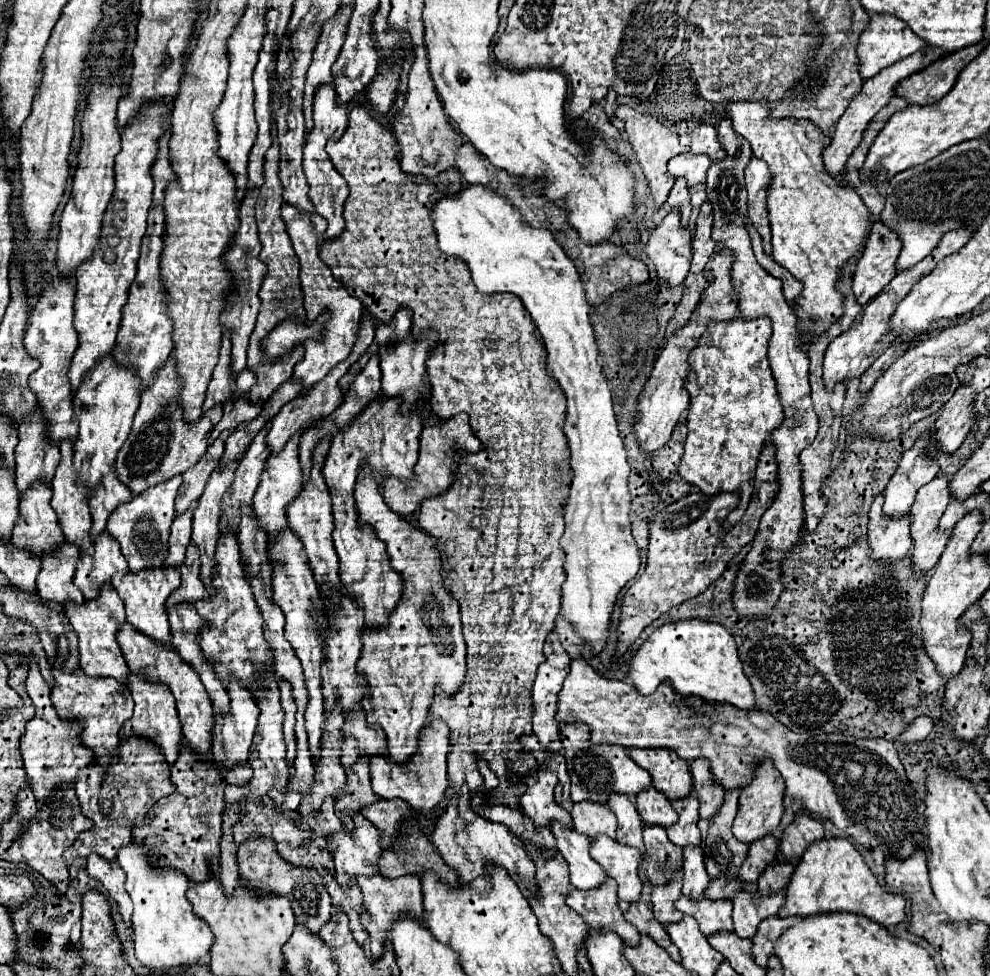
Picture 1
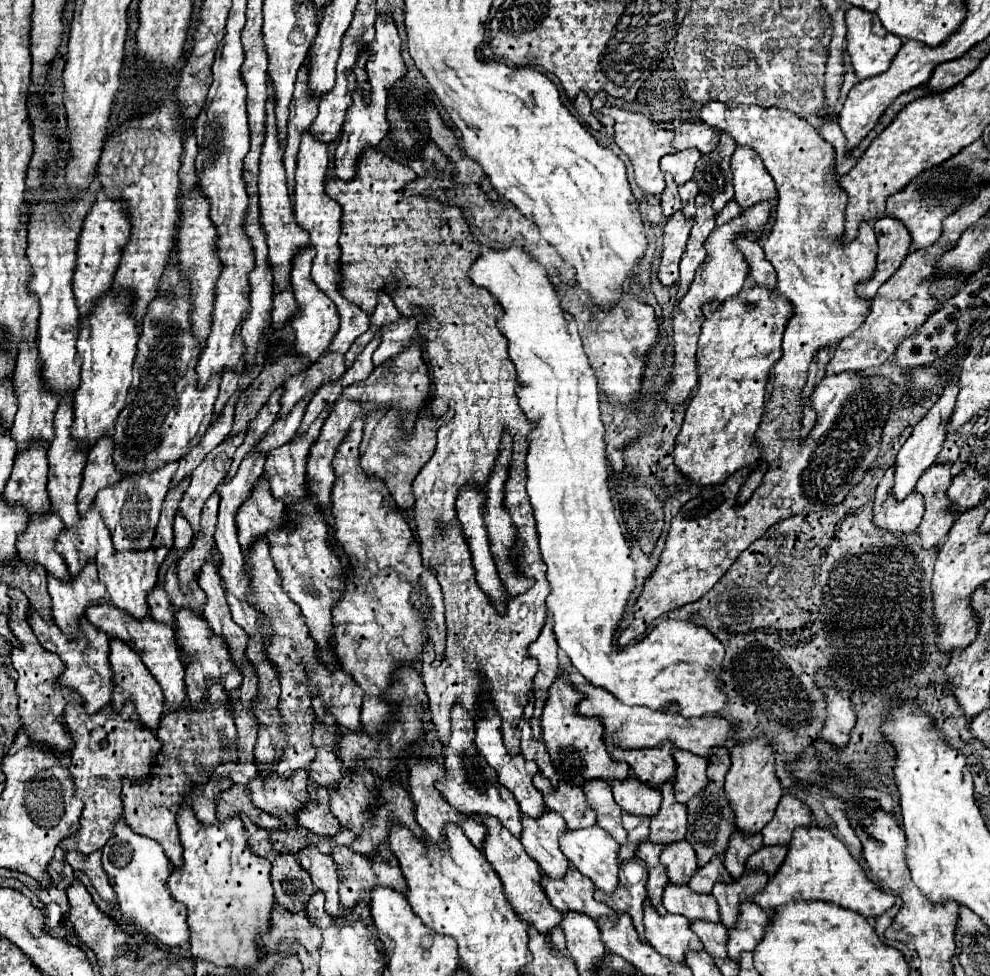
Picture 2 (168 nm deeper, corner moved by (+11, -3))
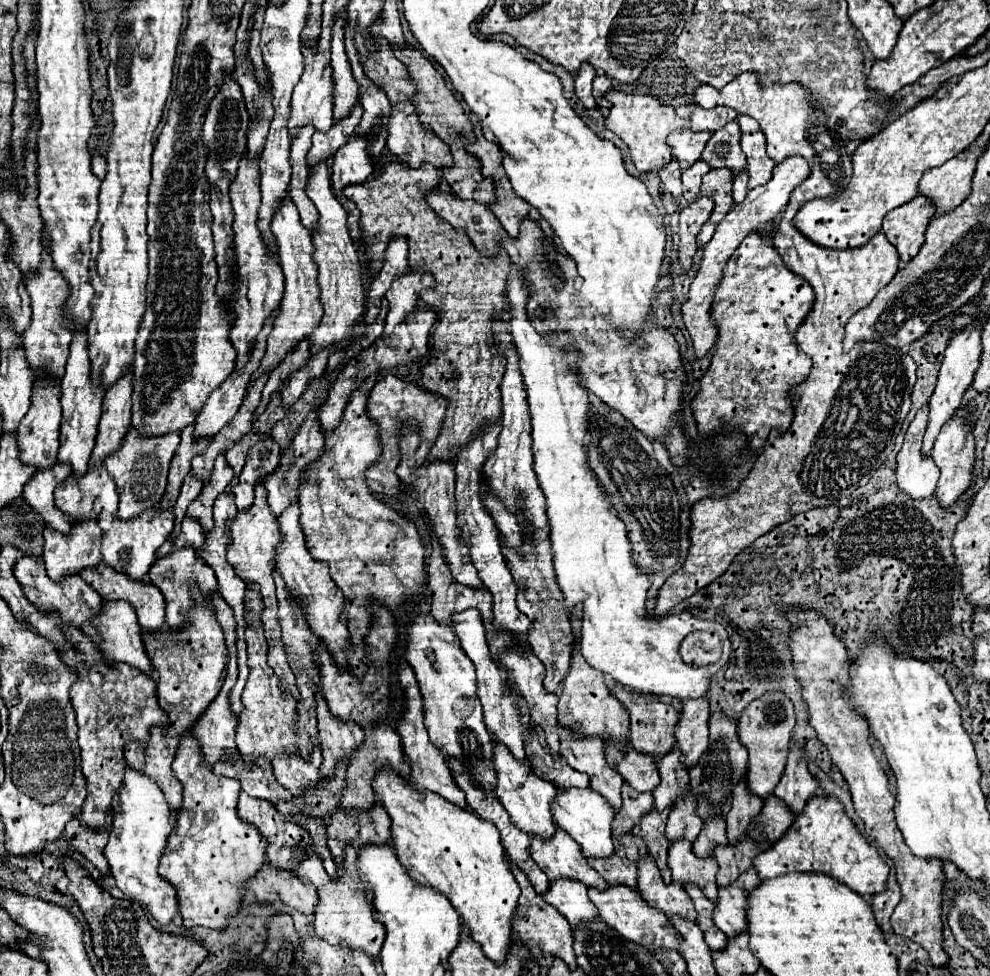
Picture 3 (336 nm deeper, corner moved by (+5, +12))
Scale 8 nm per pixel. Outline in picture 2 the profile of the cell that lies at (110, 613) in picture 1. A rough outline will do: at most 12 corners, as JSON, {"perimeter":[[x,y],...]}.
{"perimeter":[[94,560],[68,582],[48,576],[54,622],[70,636],[90,602],[106,602]]}

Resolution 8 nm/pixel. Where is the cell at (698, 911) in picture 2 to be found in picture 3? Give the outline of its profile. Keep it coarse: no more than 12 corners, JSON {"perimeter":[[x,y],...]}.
{"perimeter":[[674,841],[668,867],[674,883],[694,883],[718,901],[718,865],[700,859],[688,841]]}

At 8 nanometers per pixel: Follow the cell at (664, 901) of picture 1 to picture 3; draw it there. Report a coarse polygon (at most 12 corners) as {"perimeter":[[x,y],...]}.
{"perimeter":[[646,813],[638,837],[644,839],[666,885],[668,839],[664,835],[668,813]]}

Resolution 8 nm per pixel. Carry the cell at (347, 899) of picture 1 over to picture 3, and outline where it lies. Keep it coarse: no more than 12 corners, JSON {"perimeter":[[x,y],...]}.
{"perimeter":[[294,817],[312,837],[314,853],[324,861],[326,873],[338,881],[338,869],[326,845],[324,821]]}

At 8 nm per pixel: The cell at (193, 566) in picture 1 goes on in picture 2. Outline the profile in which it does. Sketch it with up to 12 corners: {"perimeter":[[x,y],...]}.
{"perimeter":[[176,512],[174,548],[160,564],[158,582],[164,582],[166,570],[180,560],[194,538],[194,532]]}

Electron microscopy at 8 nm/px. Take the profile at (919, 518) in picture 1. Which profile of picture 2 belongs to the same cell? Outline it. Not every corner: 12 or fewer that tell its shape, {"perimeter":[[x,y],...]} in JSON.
{"perimeter":[[952,462],[932,464],[914,488],[926,512],[924,548],[940,546],[956,520],[946,490]]}

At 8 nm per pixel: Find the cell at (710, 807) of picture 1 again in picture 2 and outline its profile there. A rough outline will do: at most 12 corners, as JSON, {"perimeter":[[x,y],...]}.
{"perimeter":[[674,750],[674,796],[686,804],[706,784],[704,756]]}

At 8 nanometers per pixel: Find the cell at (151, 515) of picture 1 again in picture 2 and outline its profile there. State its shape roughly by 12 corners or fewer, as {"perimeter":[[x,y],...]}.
{"perimeter":[[178,464],[124,476],[94,502],[118,552],[150,548]]}

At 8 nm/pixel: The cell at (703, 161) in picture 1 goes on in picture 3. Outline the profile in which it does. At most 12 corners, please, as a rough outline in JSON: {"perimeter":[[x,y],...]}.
{"perimeter":[[674,131],[666,139],[680,169],[700,159],[710,133]]}

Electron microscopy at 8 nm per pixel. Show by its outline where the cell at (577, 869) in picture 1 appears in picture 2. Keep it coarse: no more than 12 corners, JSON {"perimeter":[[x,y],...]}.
{"perimeter":[[548,808],[522,816],[520,842],[552,878],[570,866],[558,838],[566,824]]}

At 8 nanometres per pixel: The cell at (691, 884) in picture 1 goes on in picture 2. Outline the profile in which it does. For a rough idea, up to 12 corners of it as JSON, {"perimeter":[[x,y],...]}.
{"perimeter":[[688,840],[666,844],[660,862],[674,884],[698,868]]}

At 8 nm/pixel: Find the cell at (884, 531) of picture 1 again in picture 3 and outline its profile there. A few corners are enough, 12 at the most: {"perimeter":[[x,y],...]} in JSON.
{"perimeter":[[924,405],[898,451],[896,483],[910,499],[926,499],[938,467],[922,457]]}

